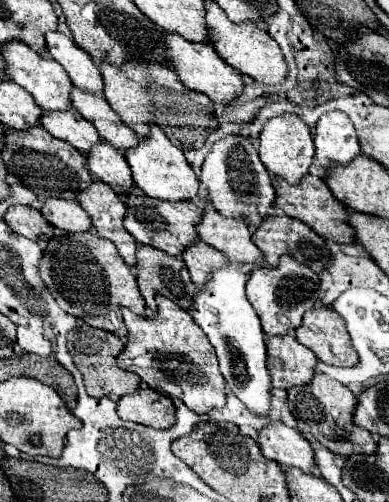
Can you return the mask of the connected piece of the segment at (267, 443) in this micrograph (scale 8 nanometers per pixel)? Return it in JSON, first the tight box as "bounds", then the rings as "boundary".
{"bounds":[258,423,320,475],"boundary":[[[274,423],[262,429],[258,445],[264,457],[282,465],[282,469],[296,467],[308,475],[320,475],[312,445],[302,437],[302,433],[292,427],[286,427],[284,423]]]}

